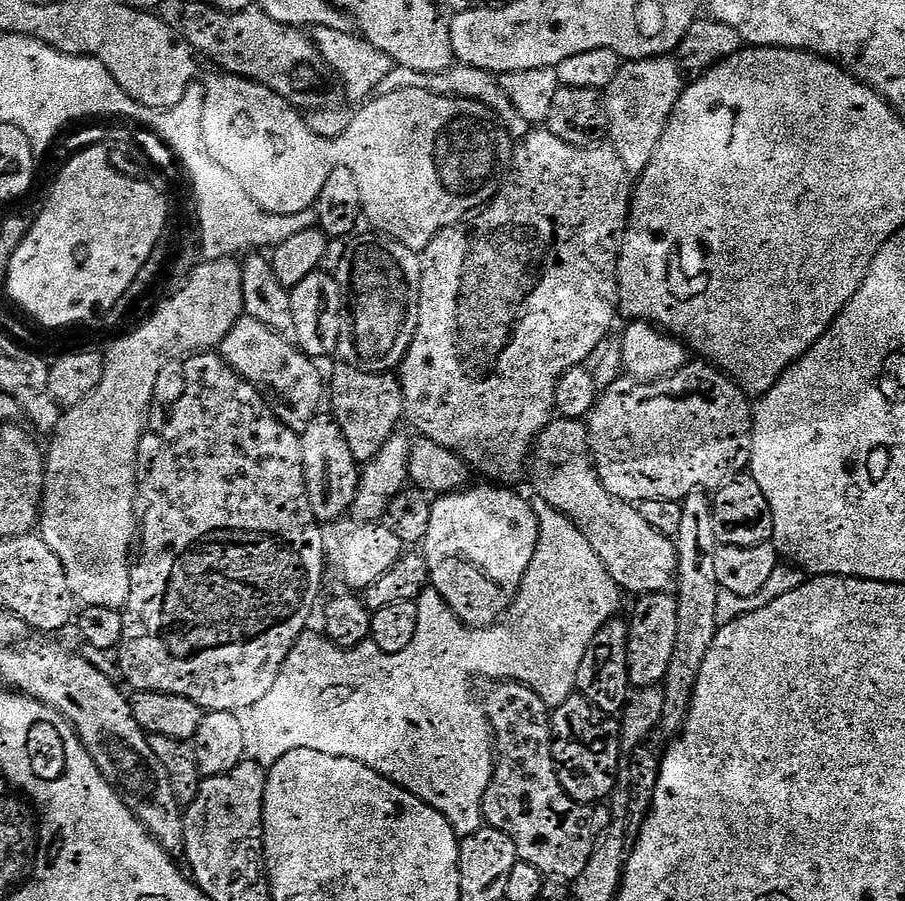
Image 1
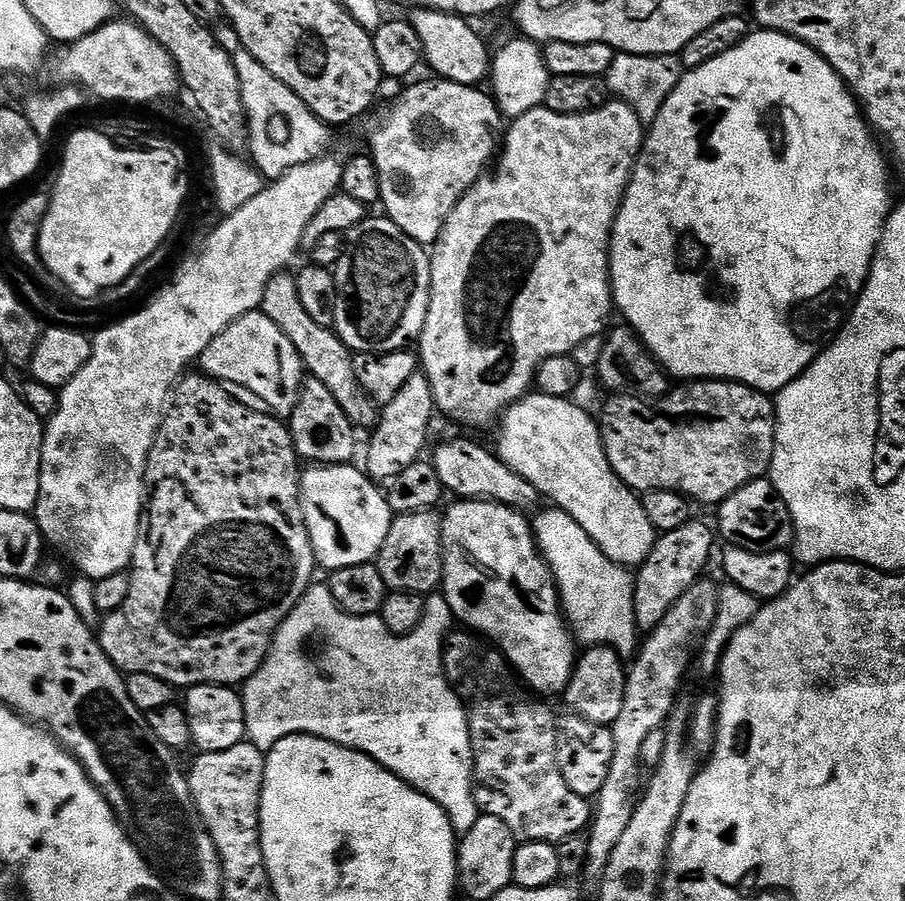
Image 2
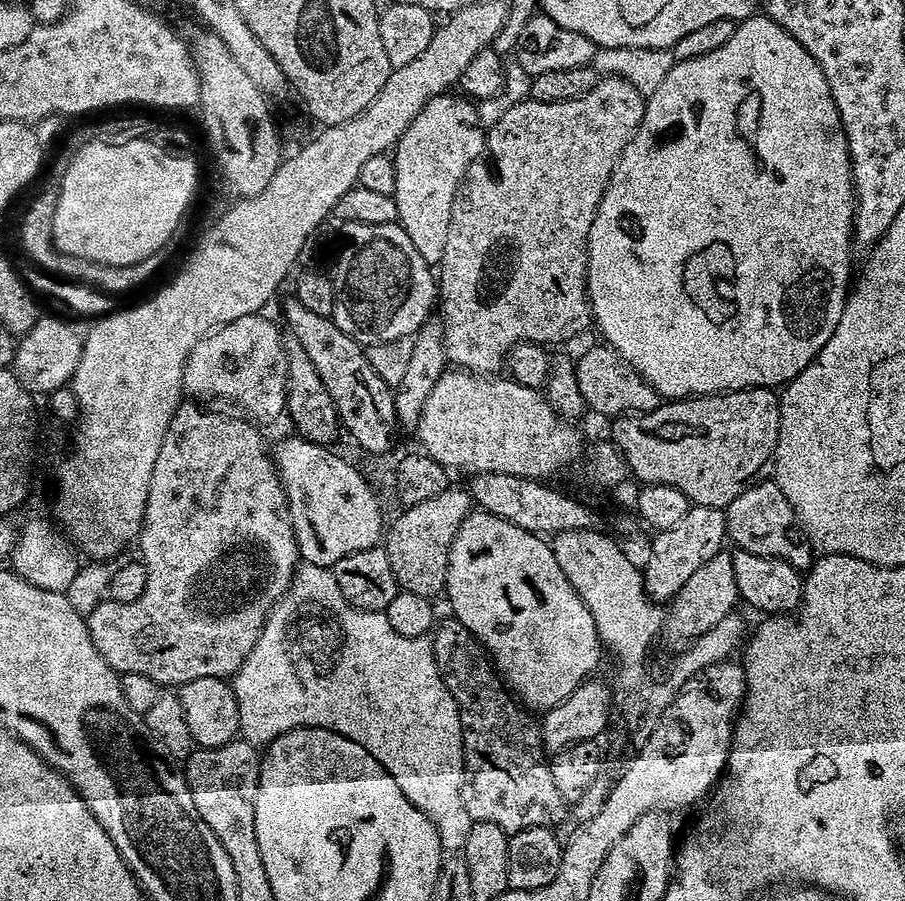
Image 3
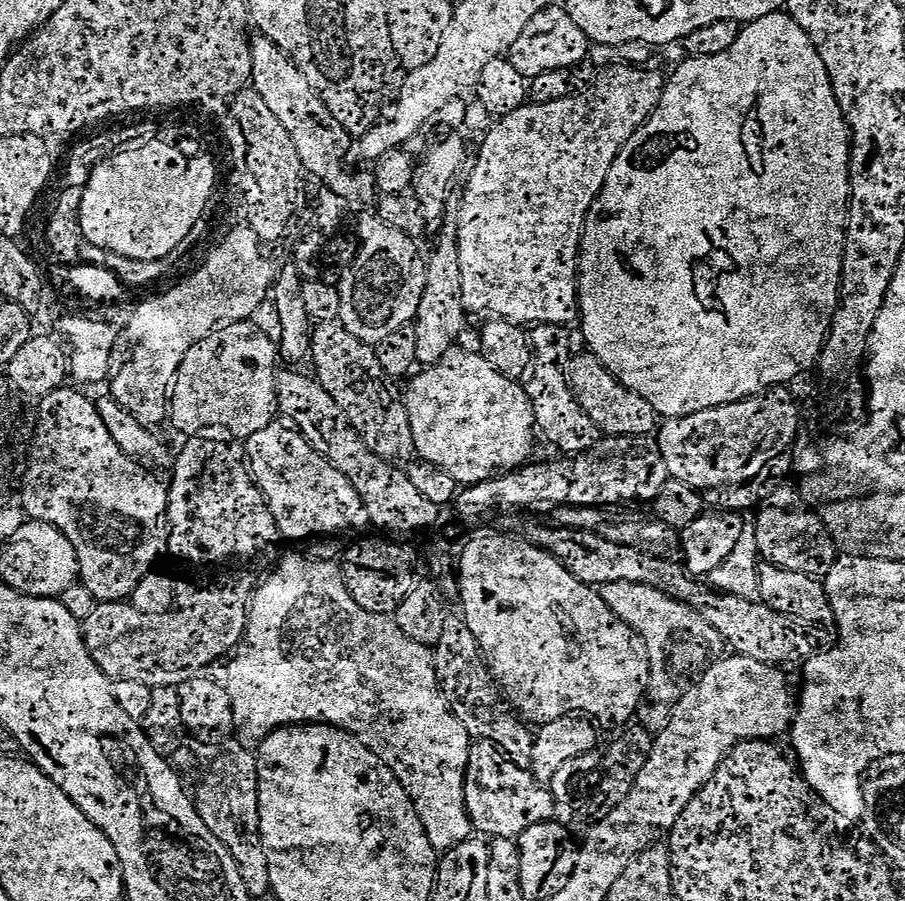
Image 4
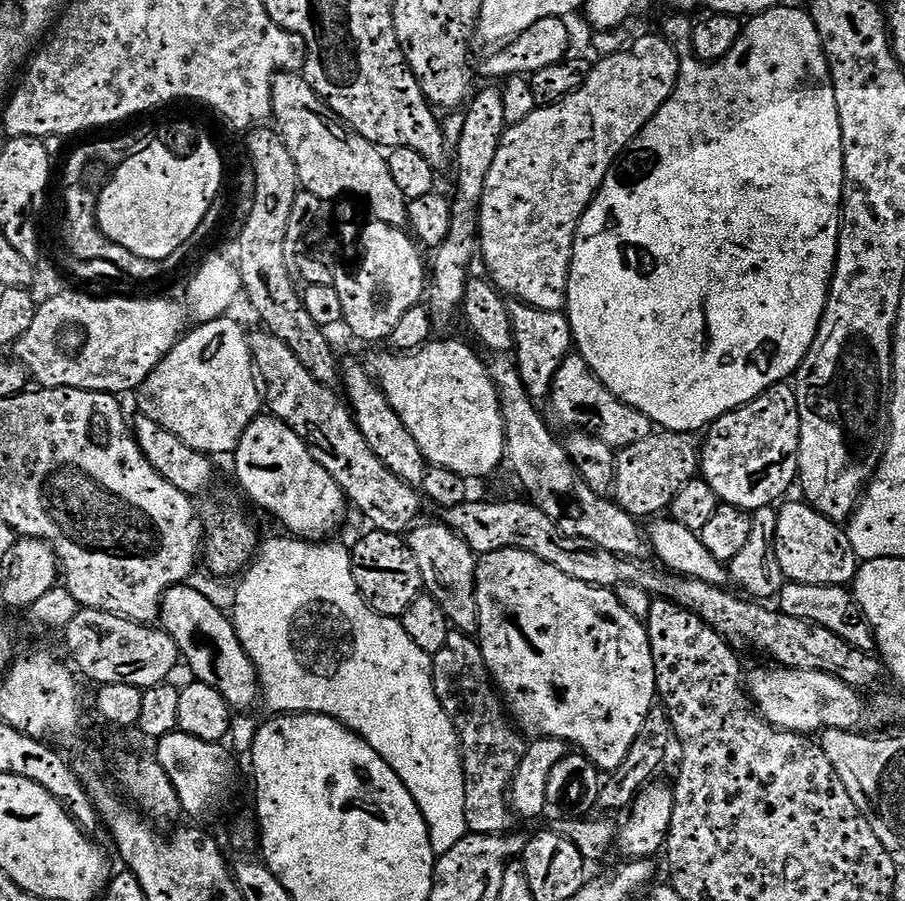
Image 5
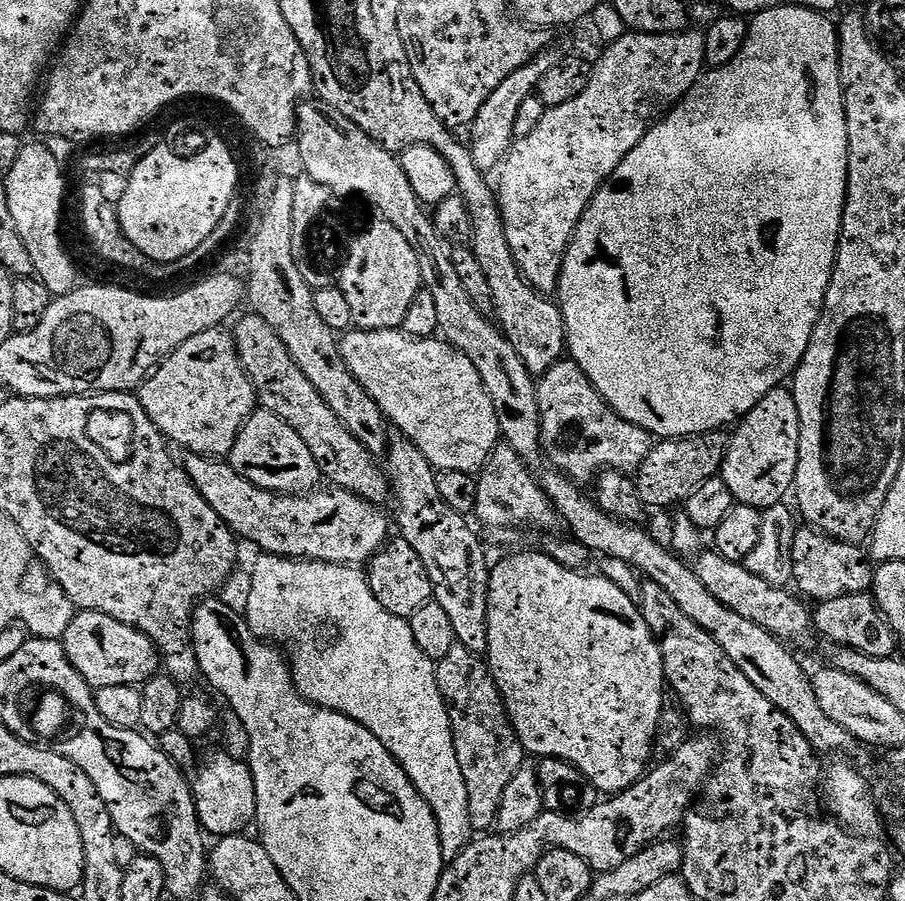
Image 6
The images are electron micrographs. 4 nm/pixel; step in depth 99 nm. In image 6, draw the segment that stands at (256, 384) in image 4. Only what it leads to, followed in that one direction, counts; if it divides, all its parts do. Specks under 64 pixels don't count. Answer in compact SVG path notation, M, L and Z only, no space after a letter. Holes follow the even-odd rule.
M220 328L194 334L194 338L175 348L140 385L138 399L150 422L154 422L157 430L164 435L165 441L173 445L181 444L189 453L213 458L224 458L231 453L241 426L258 408L256 391L238 358L235 339Z

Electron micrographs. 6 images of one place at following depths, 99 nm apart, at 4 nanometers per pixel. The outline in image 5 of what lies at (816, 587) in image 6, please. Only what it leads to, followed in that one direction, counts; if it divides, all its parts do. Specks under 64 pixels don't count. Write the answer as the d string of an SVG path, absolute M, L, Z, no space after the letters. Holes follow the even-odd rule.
M785 503L785 508L781 507L776 514L776 557L785 581L810 586L851 585L856 578L858 557L847 531L837 521L814 511L811 504L799 503Z

